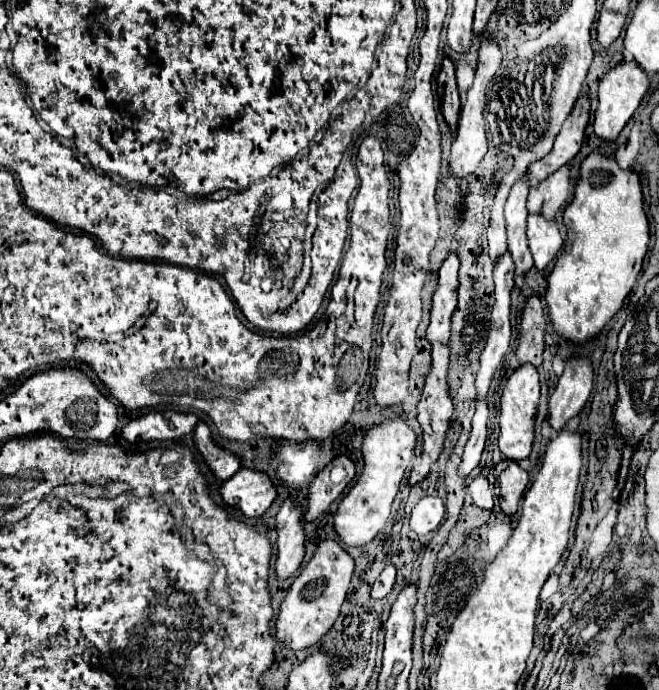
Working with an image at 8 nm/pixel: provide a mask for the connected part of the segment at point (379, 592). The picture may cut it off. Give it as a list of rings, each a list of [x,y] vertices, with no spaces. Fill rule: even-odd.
[[[388,565],[388,567],[380,573],[380,577],[374,581],[372,591],[370,591],[370,597],[372,597],[372,599],[384,599],[384,597],[392,591],[394,581],[396,581],[396,569],[394,569],[392,565]]]

